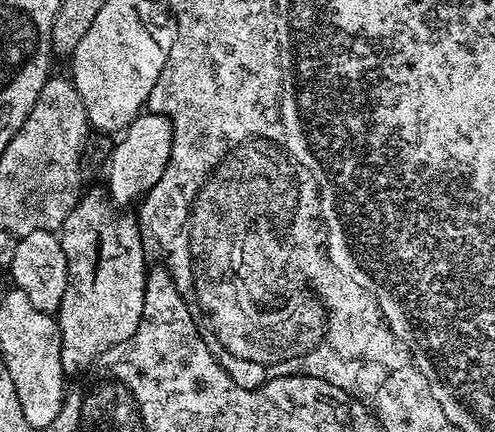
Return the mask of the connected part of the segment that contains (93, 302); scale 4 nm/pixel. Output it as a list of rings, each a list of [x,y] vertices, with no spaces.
[[[102,187],[91,188],[80,195],[73,210],[65,218],[57,235],[65,250],[67,285],[65,298],[57,313],[61,330],[61,362],[64,373],[71,374],[78,368],[87,368],[98,361],[105,350],[115,344],[123,344],[135,333],[143,317],[145,286],[149,271],[148,253],[143,251],[143,239],[139,236],[139,221],[130,211],[120,210]]]

